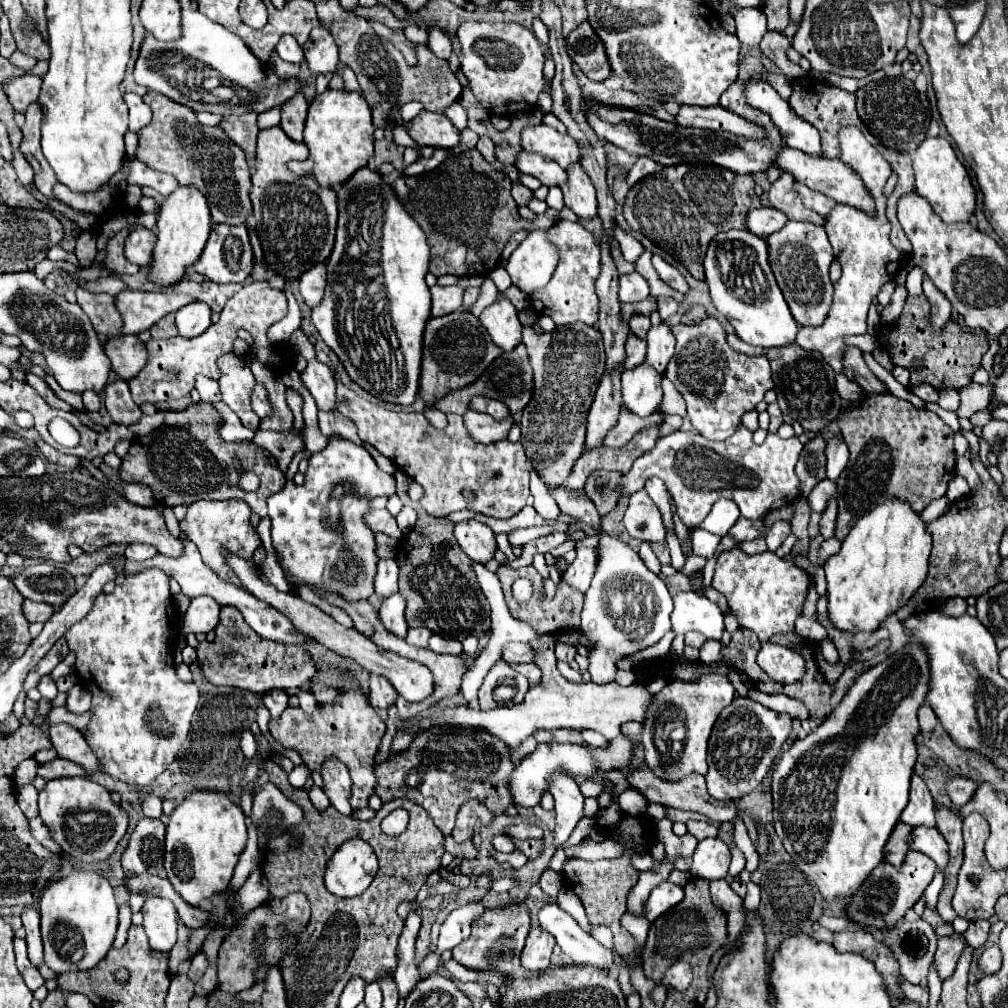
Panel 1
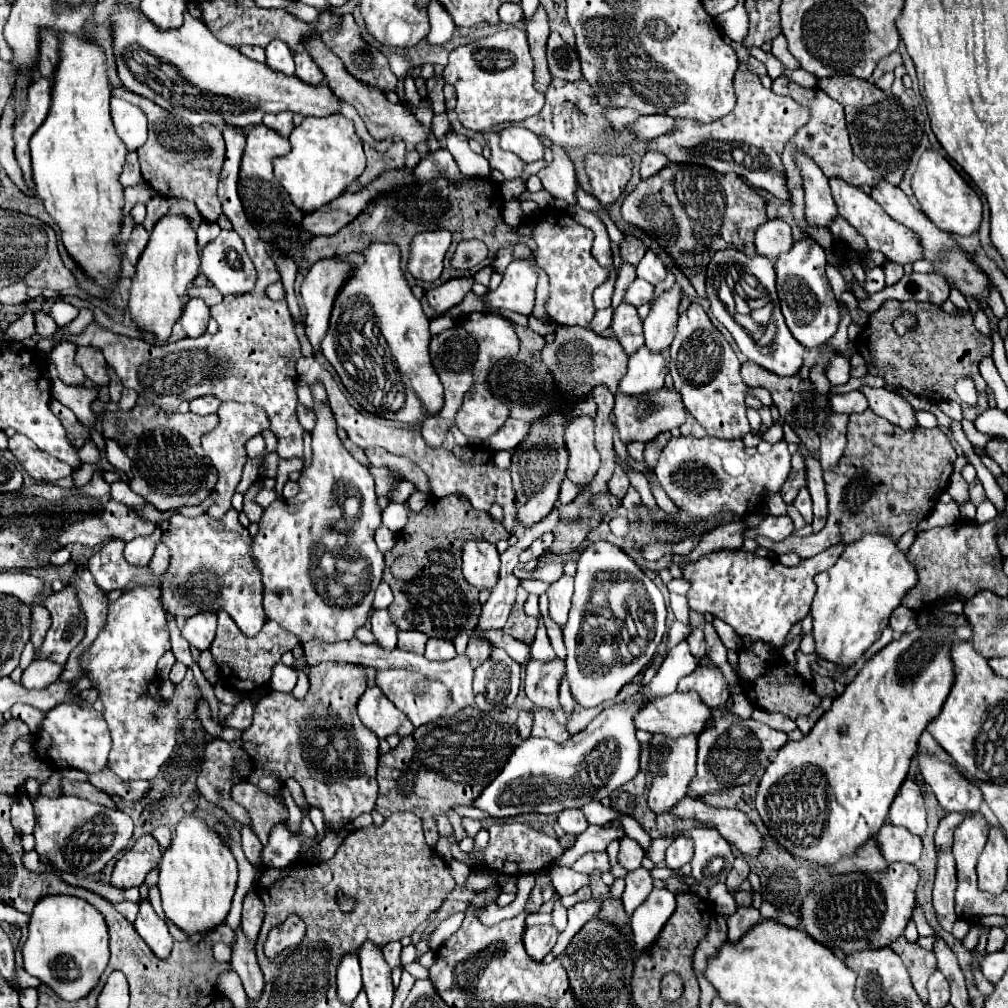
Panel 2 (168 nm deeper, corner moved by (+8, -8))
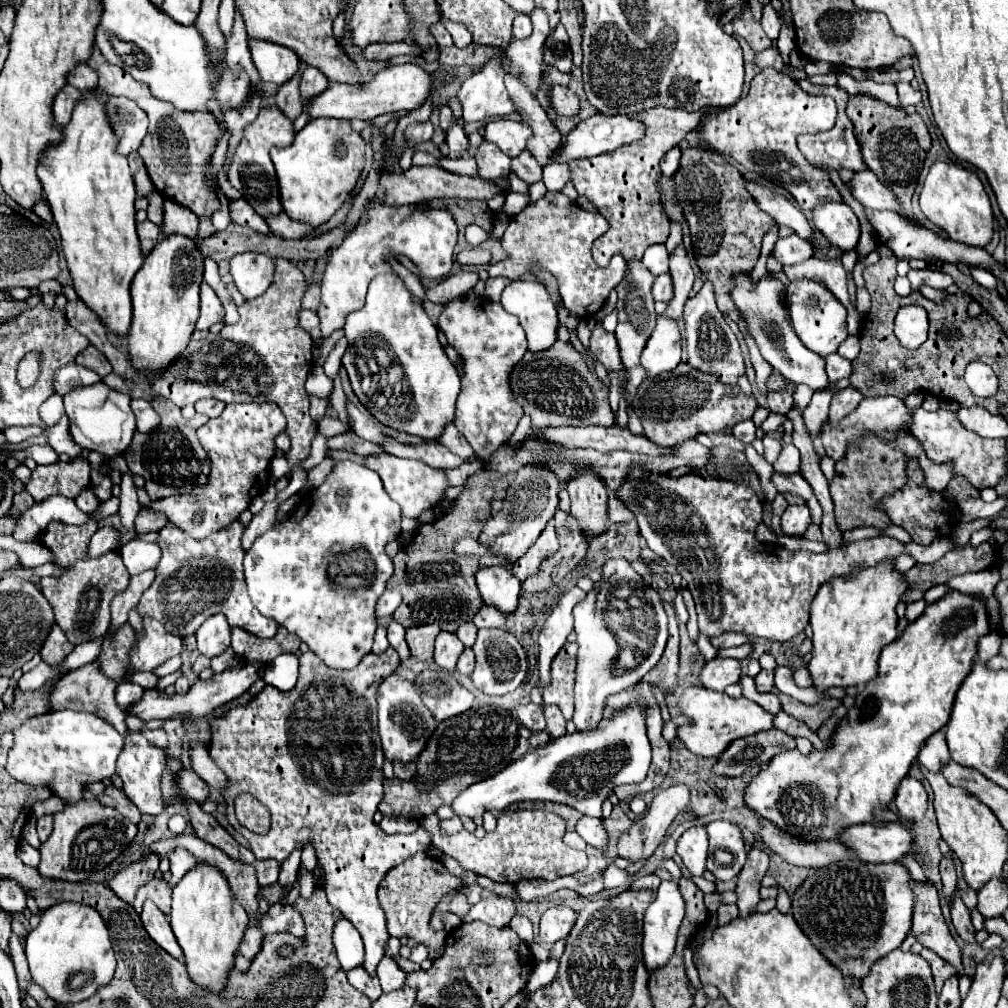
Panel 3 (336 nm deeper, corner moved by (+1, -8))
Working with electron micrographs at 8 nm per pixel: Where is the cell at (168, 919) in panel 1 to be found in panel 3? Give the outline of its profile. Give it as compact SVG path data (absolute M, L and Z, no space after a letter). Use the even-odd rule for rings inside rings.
M150 900L144 902L144 910L140 914L140 920L142 920L142 926L148 932L148 936L160 948L164 948L174 958L182 960L182 948L178 946L178 942L174 938L174 932L170 930L168 916L162 910L158 910L158 906L154 906L154 902L150 902Z

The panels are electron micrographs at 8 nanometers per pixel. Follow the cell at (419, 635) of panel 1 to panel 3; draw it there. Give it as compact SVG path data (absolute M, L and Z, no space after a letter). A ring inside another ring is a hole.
M438 624L406 628L406 642L410 646L412 656L418 660L430 660L434 650L434 638L438 636L438 632L440 632Z

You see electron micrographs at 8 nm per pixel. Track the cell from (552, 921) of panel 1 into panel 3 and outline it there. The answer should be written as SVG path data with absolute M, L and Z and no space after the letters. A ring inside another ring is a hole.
M514 916L512 922L510 922L510 928L522 938L522 942L526 942L526 944L532 942L532 924L526 918Z

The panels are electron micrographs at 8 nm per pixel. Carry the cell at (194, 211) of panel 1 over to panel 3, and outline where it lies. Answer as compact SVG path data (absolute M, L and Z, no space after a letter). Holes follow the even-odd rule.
M170 234L164 236L156 248L146 256L144 266L138 270L138 274L132 280L132 326L128 332L128 354L130 354L130 364L138 372L146 374L158 374L158 370L166 370L182 350L186 350L192 332L196 330L196 320L198 320L198 290L202 282L202 266L204 258L200 250L196 248L196 242L192 238L180 236L180 234Z

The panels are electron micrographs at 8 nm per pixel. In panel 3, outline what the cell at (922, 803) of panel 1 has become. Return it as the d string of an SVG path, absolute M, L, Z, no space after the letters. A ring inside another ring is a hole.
M904 778L896 792L896 806L898 814L906 820L920 820L928 806L928 796L920 780L916 778Z

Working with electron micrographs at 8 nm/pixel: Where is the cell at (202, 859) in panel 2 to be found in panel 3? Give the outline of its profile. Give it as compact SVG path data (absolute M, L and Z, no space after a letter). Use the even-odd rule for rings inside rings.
M200 864L174 886L170 924L184 950L192 982L214 994L222 990L222 986L226 986L226 978L230 978L234 958L248 928L248 914L236 902L226 878L214 866Z

